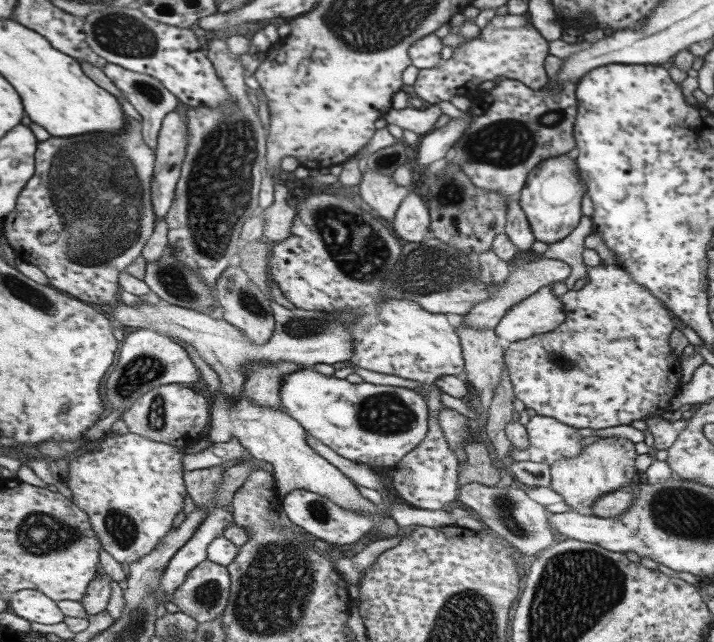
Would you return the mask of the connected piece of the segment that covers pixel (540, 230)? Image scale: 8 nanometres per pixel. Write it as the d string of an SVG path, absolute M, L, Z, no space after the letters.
M566 154L546 159L530 171L525 186L516 195L517 202L537 242L544 242L545 245L554 244L565 238L579 223L581 217L579 202L581 202L583 192L586 192L586 186L585 182L584 184L577 182L575 162Z

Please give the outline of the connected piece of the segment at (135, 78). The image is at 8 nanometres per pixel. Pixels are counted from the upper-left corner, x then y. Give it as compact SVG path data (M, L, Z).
M107 63L104 66L104 73L121 89L121 92L129 99L129 102L134 105L136 110L142 116L143 138L147 140L147 144L151 148L158 147L158 136L165 120L165 117L173 110L177 110L179 106L179 98L173 94L163 83L154 76L138 73L127 70L123 66L115 63Z

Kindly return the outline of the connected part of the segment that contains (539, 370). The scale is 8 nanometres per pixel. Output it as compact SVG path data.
M606 264L587 266L585 277L583 287L562 290L558 297L565 305L564 322L554 331L506 344L503 363L514 398L536 415L555 417L577 429L629 425L632 420L645 419L647 414L665 408L673 396L675 386L671 386L673 380L669 378L677 376L675 368L679 362L667 344L673 322L661 301L623 268Z

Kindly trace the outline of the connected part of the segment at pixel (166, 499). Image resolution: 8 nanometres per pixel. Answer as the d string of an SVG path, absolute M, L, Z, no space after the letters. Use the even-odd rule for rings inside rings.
M109 432L99 442L87 444L93 448L74 457L68 464L67 486L72 492L75 504L78 504L90 516L90 521L98 537L102 540L102 548L120 564L131 564L151 554L155 547L166 538L175 524L177 514L183 511L187 490L186 473L183 469L183 457L187 455L186 447L149 440L133 432L124 435Z

